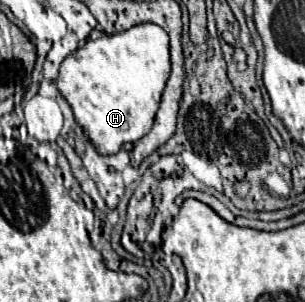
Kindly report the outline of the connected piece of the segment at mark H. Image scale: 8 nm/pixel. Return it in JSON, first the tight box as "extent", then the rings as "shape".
{"extent":[57,23,171,155],"shape":[[[141,23],[127,31],[115,35],[103,35],[99,39],[87,39],[83,47],[67,55],[61,63],[57,89],[71,105],[75,121],[83,127],[85,135],[93,143],[99,155],[113,155],[125,145],[139,141],[151,131],[155,113],[159,109],[161,93],[169,79],[171,61],[169,61],[169,35],[155,23]]]}

